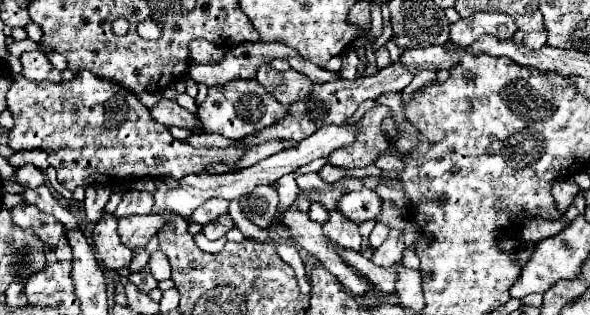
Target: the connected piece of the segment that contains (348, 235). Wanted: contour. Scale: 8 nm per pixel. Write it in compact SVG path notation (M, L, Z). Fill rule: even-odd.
M331 212L329 222L323 224L323 234L343 250L355 250L355 252L361 250L359 226L341 212Z

